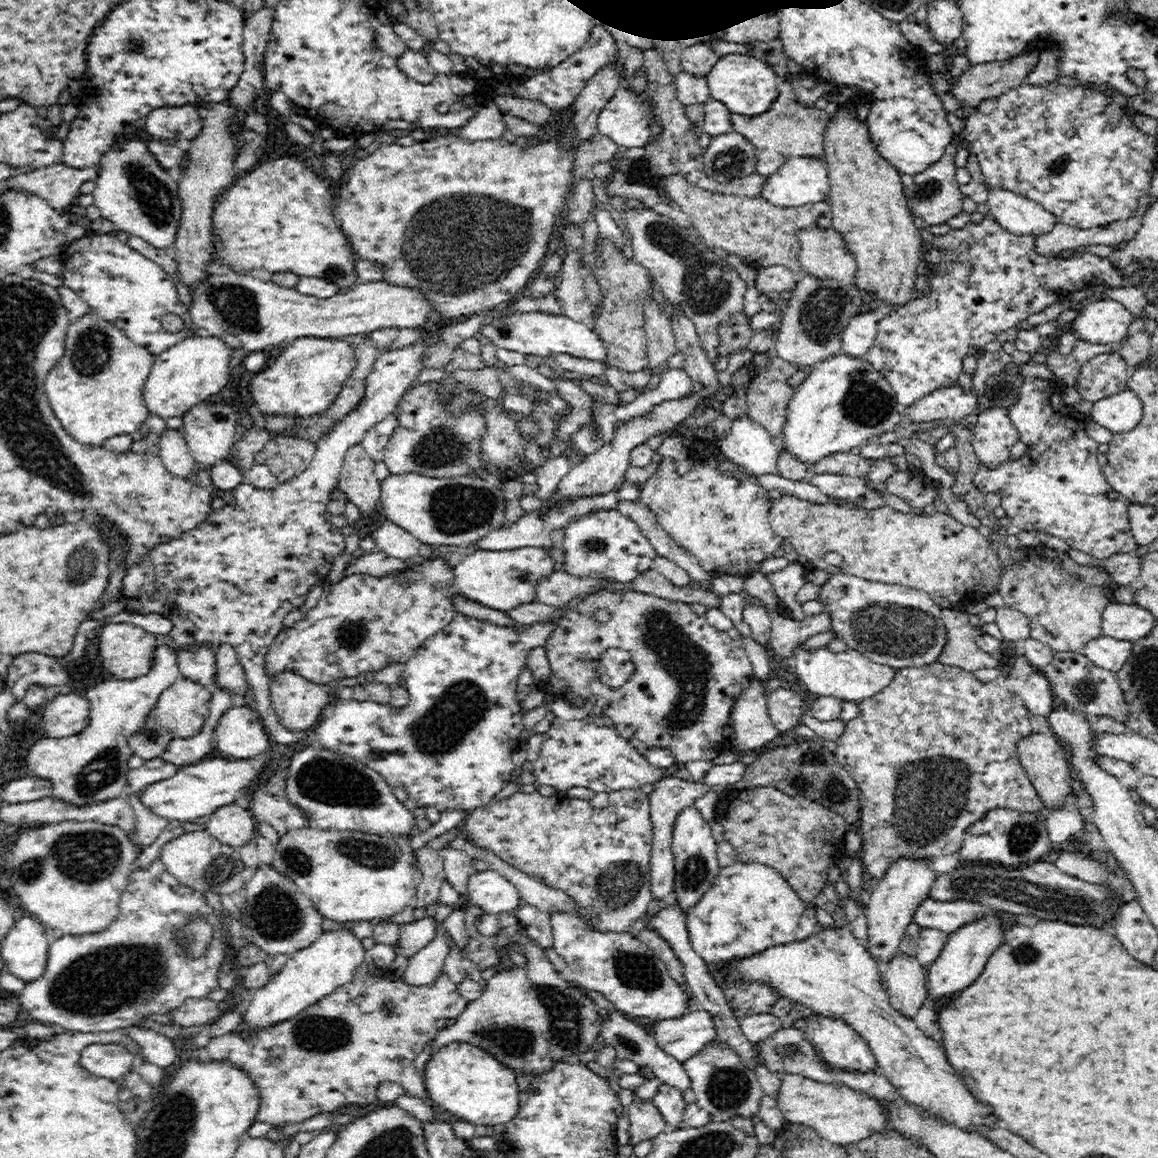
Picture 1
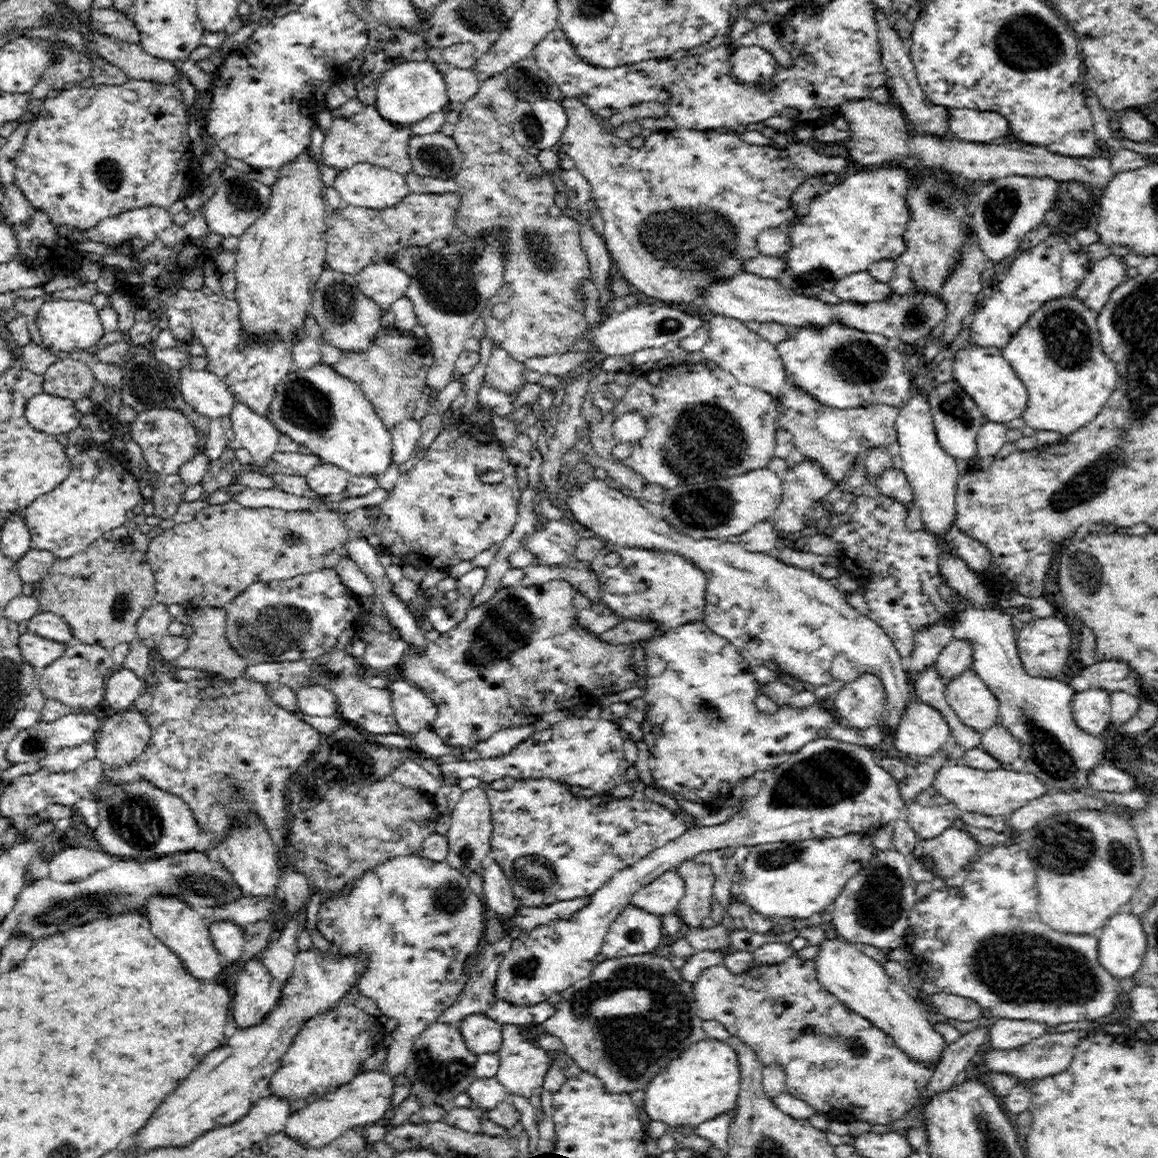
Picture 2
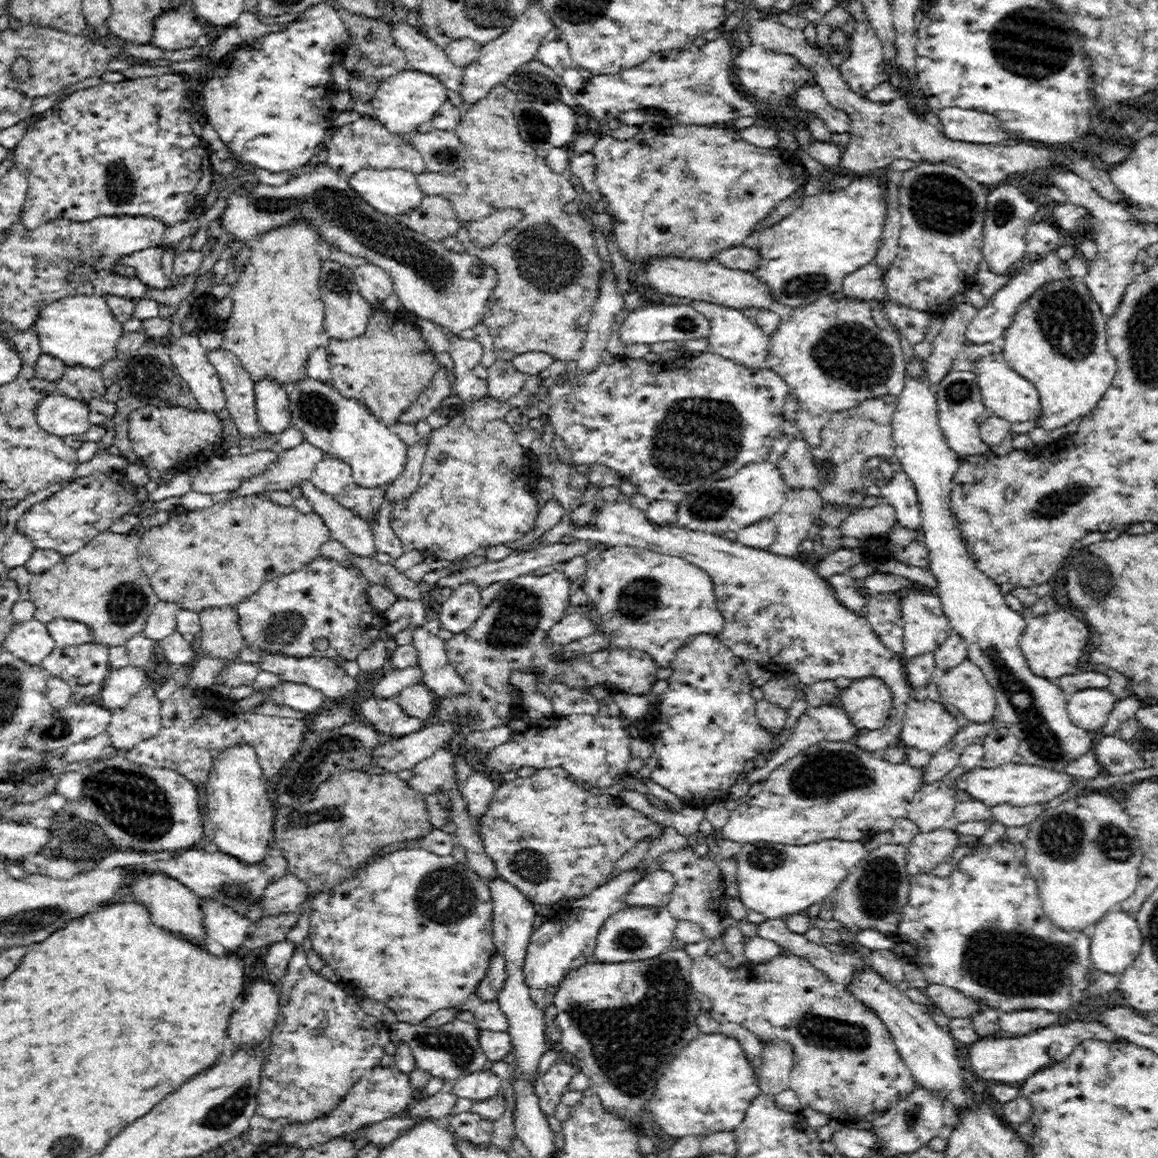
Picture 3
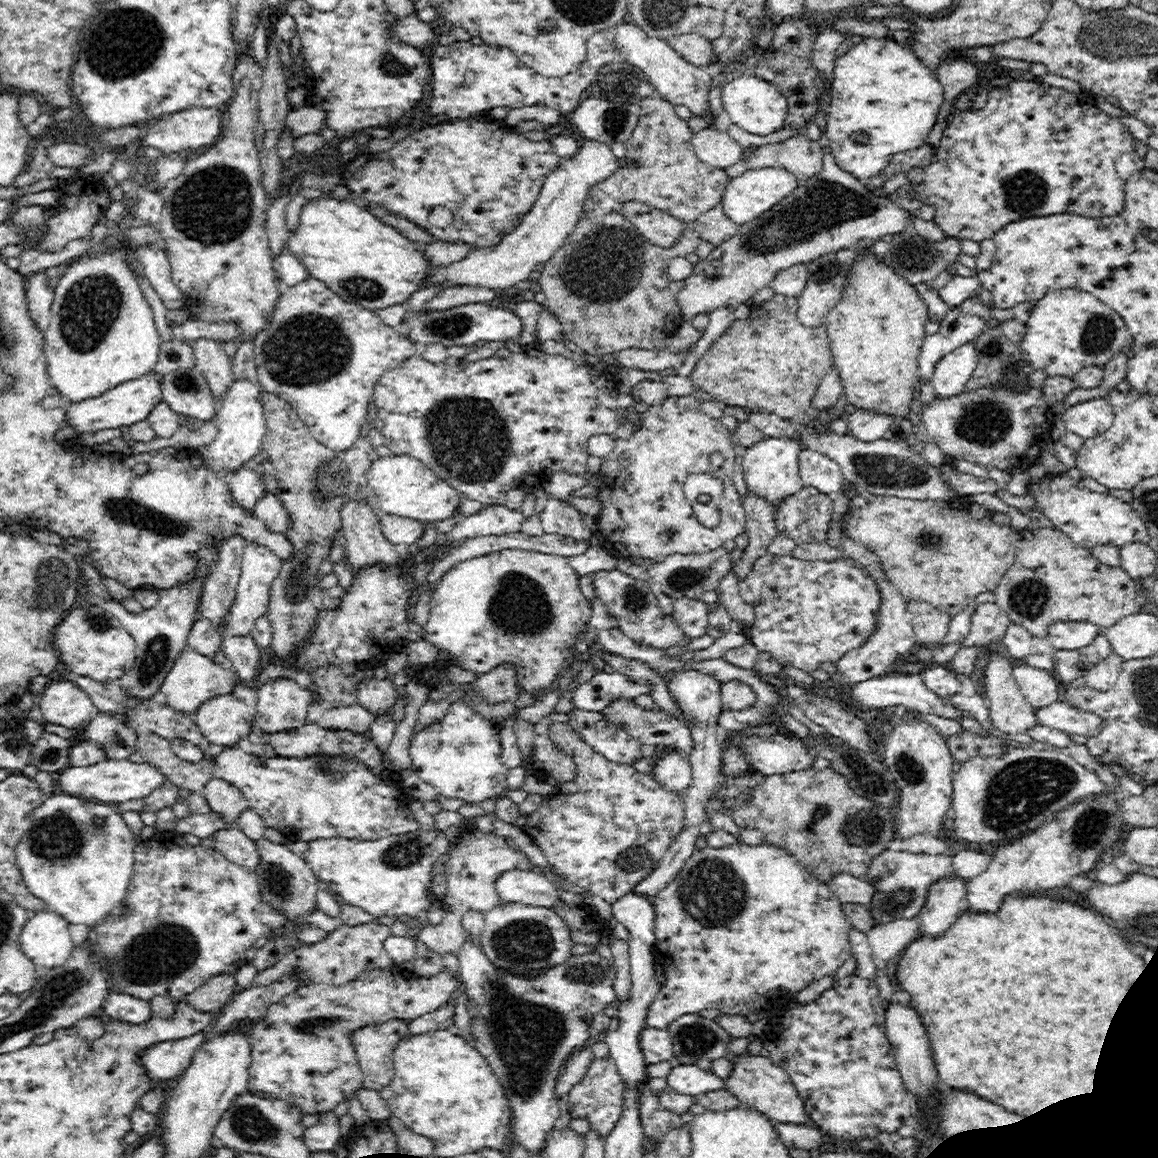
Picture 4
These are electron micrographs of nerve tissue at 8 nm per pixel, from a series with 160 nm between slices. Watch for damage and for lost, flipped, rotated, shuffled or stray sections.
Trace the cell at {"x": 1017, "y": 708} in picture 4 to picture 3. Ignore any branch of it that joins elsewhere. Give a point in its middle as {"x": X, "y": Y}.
{"x": 130, "y": 724}

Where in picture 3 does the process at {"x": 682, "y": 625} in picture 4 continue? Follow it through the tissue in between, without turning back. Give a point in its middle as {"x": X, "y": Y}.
{"x": 461, "y": 611}

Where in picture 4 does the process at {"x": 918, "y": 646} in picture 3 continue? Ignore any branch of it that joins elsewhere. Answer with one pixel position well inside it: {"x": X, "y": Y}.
{"x": 260, "y": 565}

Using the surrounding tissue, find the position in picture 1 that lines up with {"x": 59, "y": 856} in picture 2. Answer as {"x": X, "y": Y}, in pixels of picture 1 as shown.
{"x": 1098, "y": 856}

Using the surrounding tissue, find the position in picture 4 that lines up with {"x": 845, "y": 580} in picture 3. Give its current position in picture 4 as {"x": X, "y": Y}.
{"x": 312, "y": 580}

